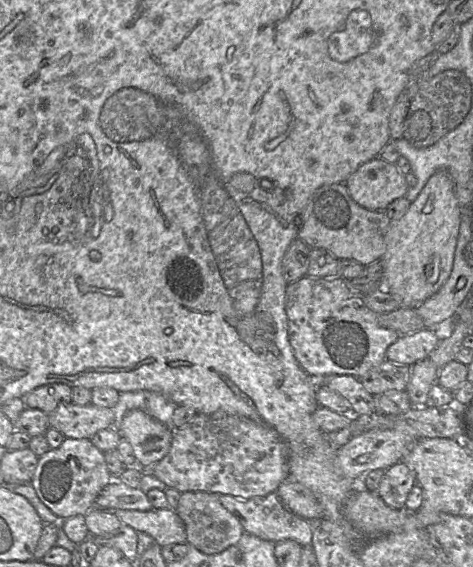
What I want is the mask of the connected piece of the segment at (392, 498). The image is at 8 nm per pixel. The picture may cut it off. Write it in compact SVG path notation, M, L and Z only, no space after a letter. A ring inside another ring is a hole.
M404 462L389 467L380 482L377 494L384 503L395 510L406 510L406 500L416 480Z

